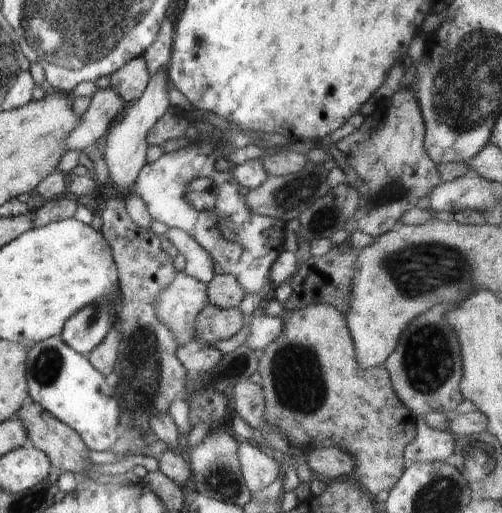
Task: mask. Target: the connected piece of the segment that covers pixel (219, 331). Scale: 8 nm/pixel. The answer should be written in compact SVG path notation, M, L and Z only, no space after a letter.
M208 304L197 315L193 324L194 334L208 345L232 338L244 326L244 317L239 306L223 309Z

